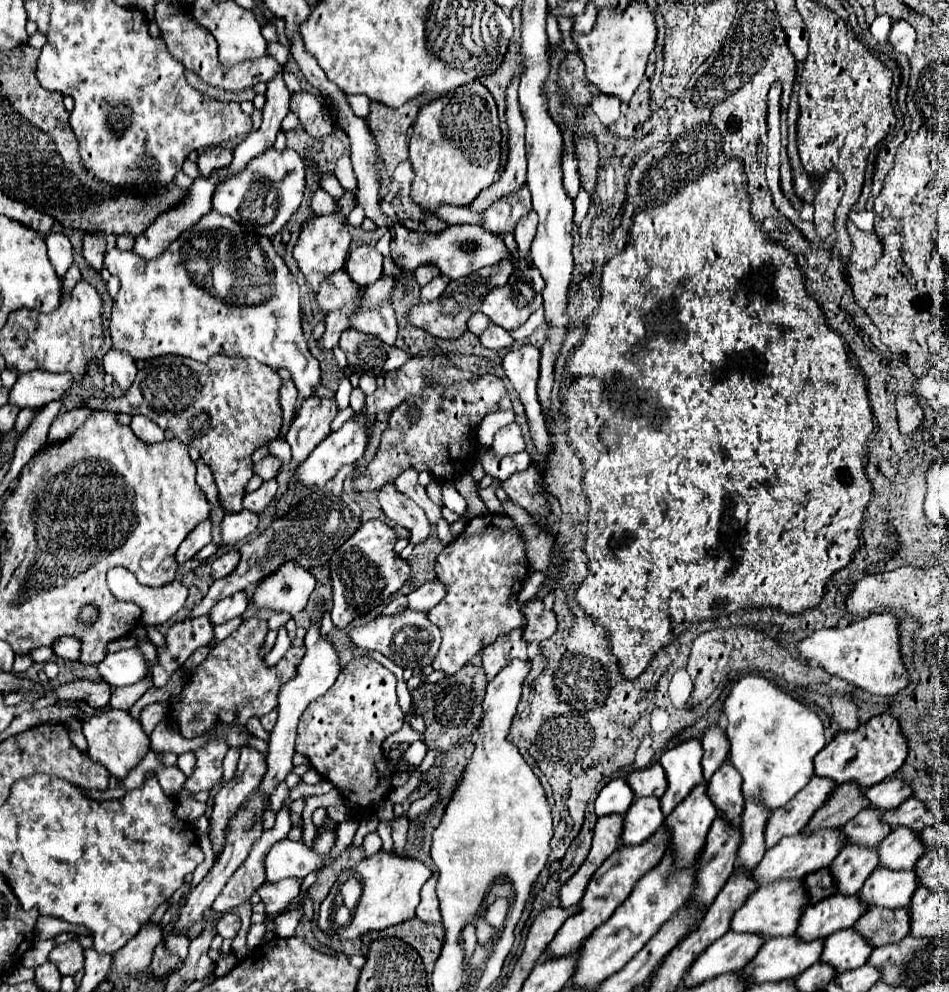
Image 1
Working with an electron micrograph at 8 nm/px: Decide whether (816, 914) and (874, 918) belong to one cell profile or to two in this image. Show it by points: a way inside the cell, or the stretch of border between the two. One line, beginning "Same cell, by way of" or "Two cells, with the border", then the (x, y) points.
Two cells, with the border (853, 928), (853, 925), (859, 920), (859, 917), (863, 915), (863, 913), (866, 913), (868, 911), (868, 908)

